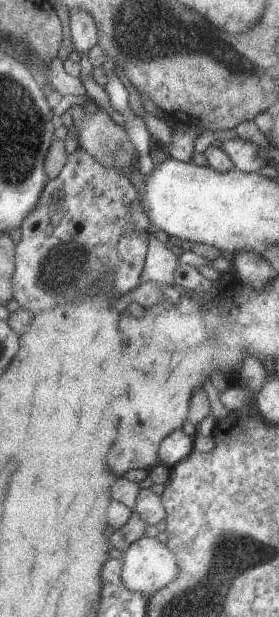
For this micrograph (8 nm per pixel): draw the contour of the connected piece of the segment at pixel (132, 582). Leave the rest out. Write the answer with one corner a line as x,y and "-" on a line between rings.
139,537
123,554
121,580
130,591
150,597
176,577
174,554
156,538

